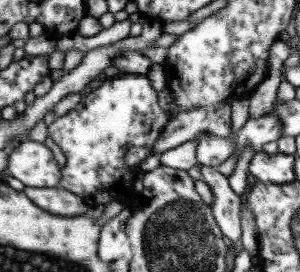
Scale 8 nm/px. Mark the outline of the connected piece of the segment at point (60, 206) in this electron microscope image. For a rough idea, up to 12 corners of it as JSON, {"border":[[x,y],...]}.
{"border":[[23,188],[55,216],[85,216],[91,208],[67,188]]}

